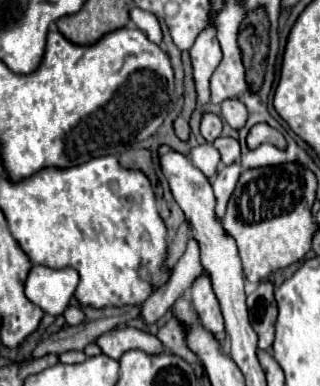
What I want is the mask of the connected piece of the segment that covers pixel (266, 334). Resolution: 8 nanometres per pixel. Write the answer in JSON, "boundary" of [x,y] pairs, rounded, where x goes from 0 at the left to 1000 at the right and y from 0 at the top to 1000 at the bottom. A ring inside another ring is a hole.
{"boundary":[[[841,728],[809,733],[809,744],[772,764],[772,801],[784,821],[784,842],[809,868],[809,904],[841,909],[859,873],[859,821],[866,795],[853,775],[853,738]]]}

